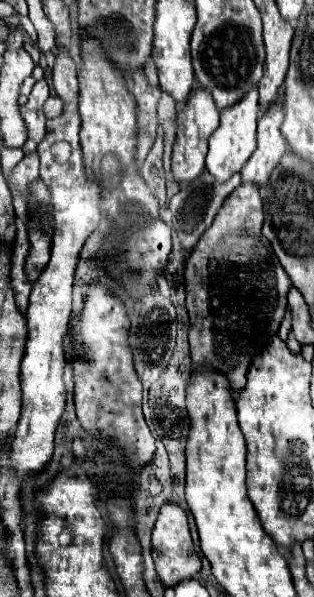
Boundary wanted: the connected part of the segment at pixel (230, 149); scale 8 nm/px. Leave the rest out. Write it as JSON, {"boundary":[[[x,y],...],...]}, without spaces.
{"boundary":[[[251,90],[243,100],[221,112],[221,124],[209,138],[207,170],[217,182],[227,182],[233,174],[241,172],[243,164],[255,152],[255,130],[257,130],[257,90]]]}

